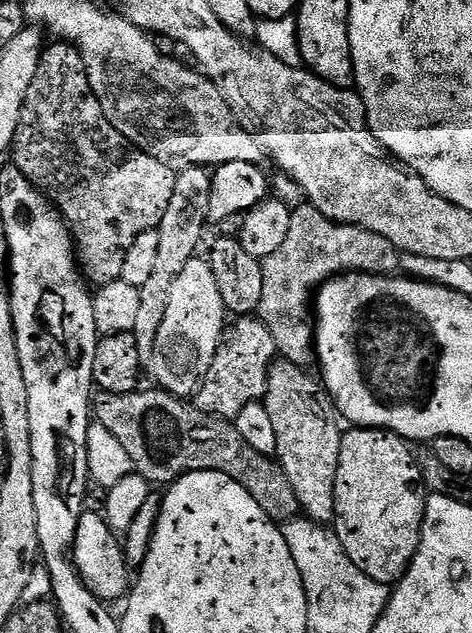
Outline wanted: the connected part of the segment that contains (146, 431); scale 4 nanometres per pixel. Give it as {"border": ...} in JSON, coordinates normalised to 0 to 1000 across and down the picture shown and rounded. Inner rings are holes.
{"border":[[[337,611],[320,613],[267,624],[206,619],[199,627],[201,664],[258,700],[286,746],[324,768],[354,769],[396,747],[462,744],[521,769],[574,823],[600,826],[636,810],[631,782],[623,782],[623,769],[614,769],[591,728],[538,712],[504,687],[489,664],[432,652],[405,632],[371,627]]]}

